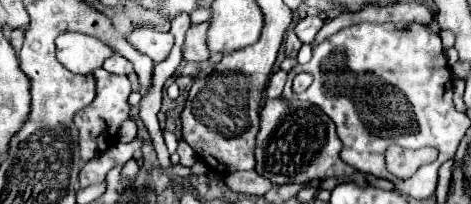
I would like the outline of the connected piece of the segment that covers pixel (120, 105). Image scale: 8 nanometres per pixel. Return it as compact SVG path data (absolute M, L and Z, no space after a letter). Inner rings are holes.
M98 68L92 74L96 78L96 100L74 116L74 124L80 134L78 148L80 148L82 160L90 160L90 158L98 156L100 152L106 152L110 146L114 146L118 142L120 126L130 118L130 104L128 104L130 82L128 82L128 78L114 76L114 74L106 72L104 68Z

